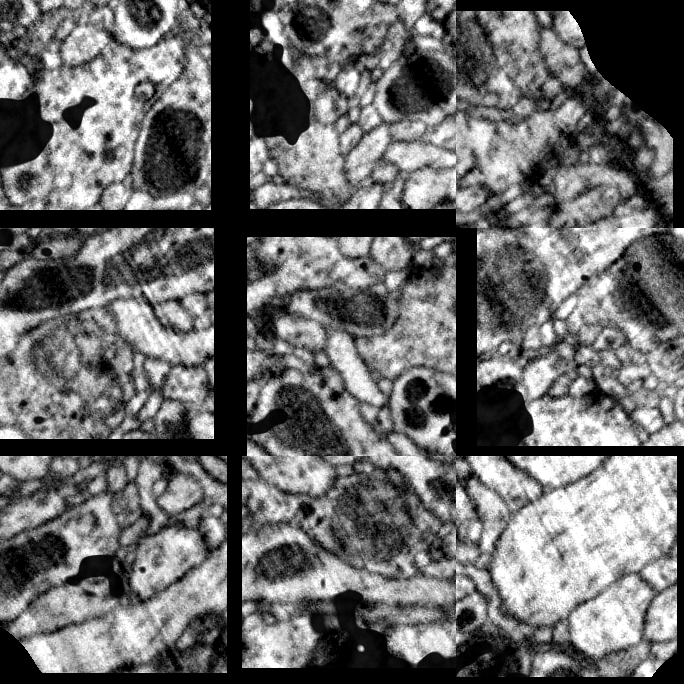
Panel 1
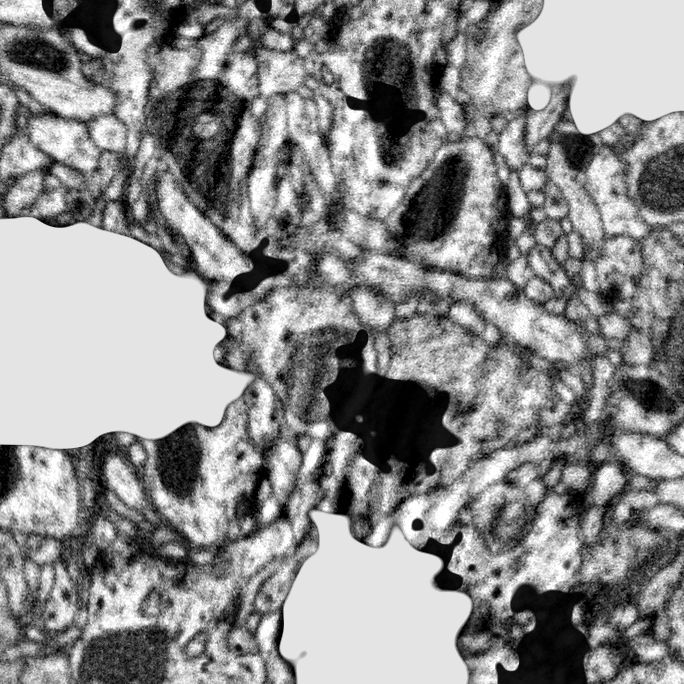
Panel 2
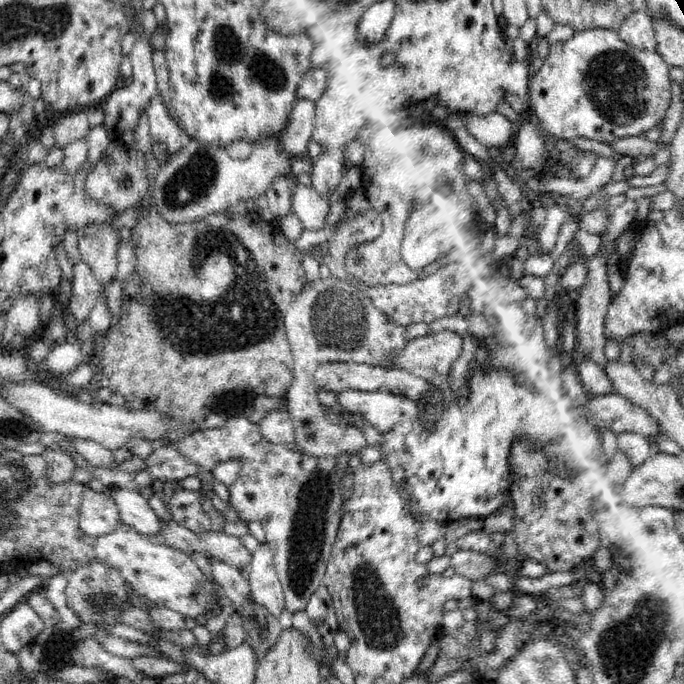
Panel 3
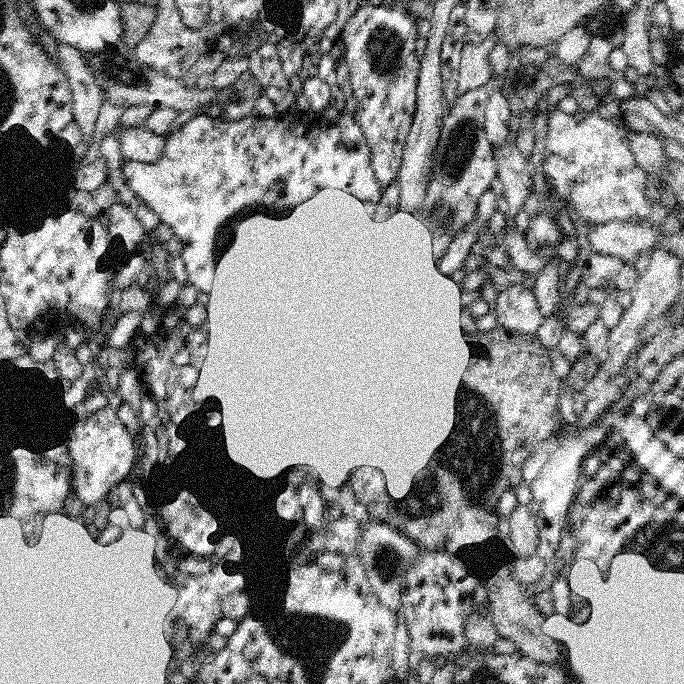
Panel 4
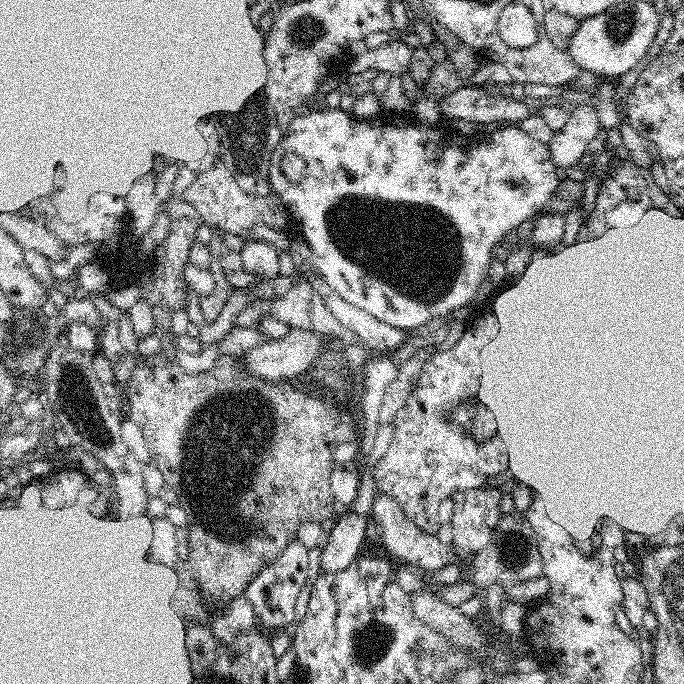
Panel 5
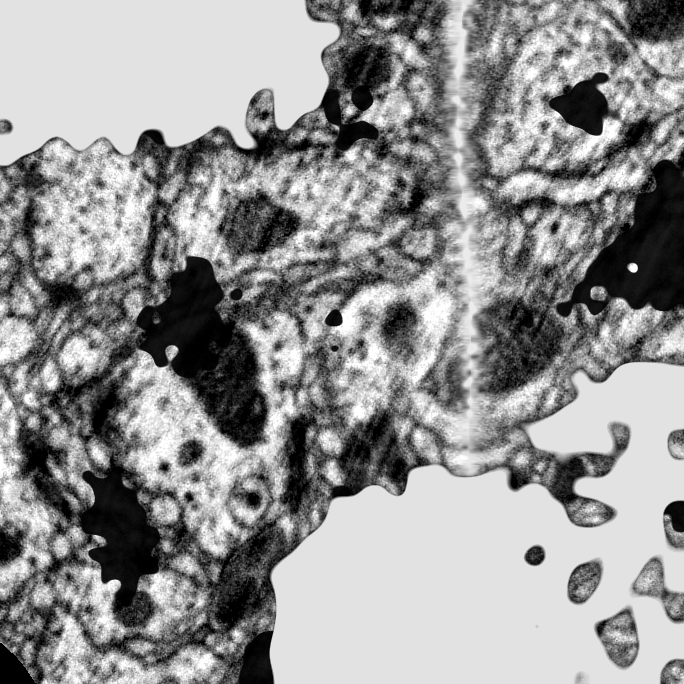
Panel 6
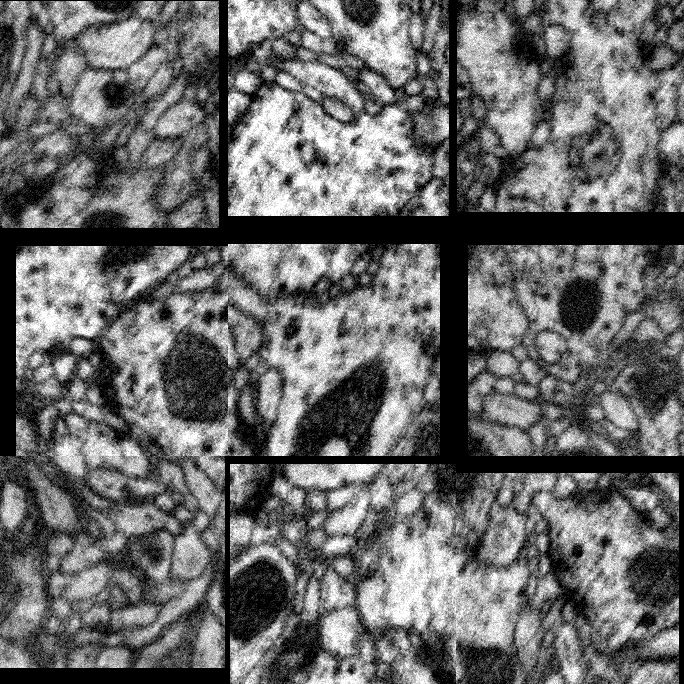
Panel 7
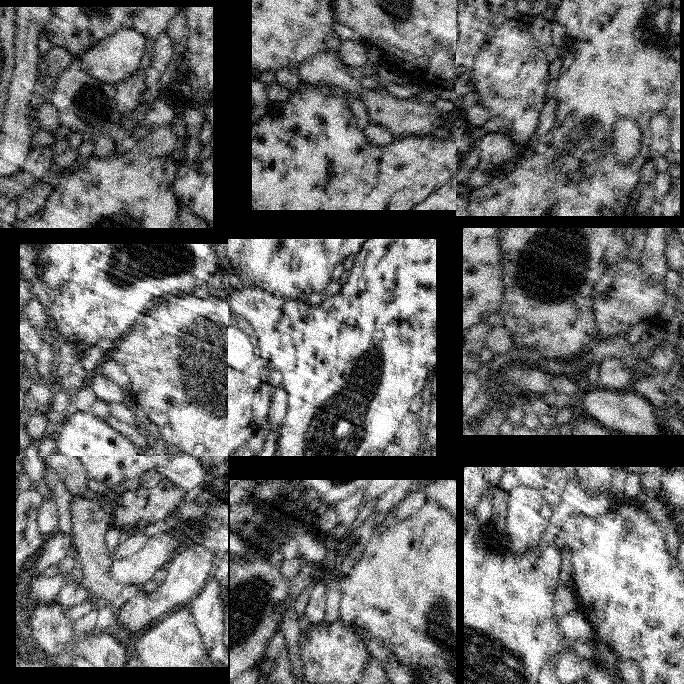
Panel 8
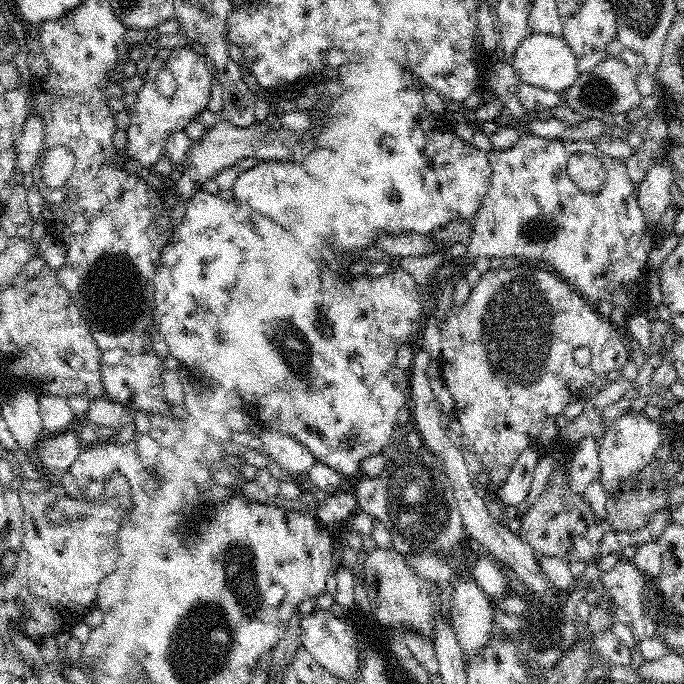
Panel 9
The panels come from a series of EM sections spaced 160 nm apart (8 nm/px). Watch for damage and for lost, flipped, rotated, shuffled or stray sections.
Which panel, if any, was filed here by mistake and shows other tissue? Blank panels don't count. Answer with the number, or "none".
1

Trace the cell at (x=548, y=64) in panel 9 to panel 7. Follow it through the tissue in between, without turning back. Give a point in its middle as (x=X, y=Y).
(x=116, y=45)

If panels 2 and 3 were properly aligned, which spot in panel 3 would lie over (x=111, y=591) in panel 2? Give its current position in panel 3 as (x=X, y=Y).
(x=479, y=38)

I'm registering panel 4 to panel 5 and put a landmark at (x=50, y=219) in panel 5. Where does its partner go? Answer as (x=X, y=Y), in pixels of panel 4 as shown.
(x=631, y=215)

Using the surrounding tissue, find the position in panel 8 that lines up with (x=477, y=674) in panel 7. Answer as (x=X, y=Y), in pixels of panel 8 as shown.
(x=489, y=669)

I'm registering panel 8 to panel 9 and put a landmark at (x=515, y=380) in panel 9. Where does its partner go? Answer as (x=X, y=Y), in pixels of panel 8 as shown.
(x=217, y=406)

